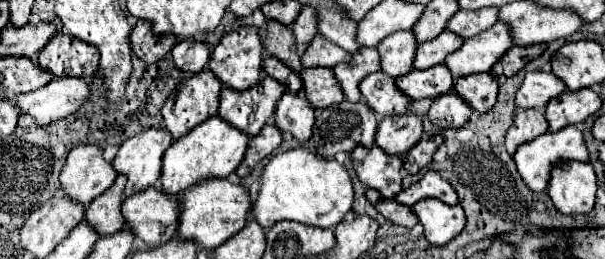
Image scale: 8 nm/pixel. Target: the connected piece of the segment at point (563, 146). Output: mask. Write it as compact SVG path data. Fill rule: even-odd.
M571 125L567 129L559 129L559 131L547 131L541 137L535 137L533 141L527 141L525 145L517 147L515 155L515 165L517 171L521 175L521 179L525 181L525 185L531 191L543 191L549 183L549 173L553 169L553 165L561 163L561 161L569 161L569 159L577 159L577 161L589 161L589 153L585 149L583 143L583 133L577 125Z

